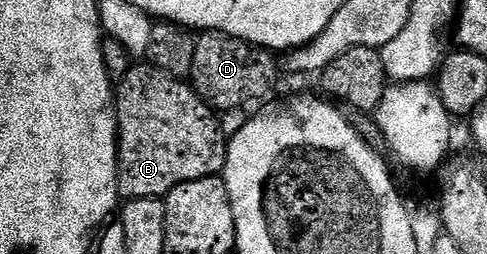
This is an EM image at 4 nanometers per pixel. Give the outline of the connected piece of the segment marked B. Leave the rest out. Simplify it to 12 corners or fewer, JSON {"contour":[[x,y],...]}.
{"contour":[[189,81],[116,86],[118,194],[221,175],[228,136]]}

